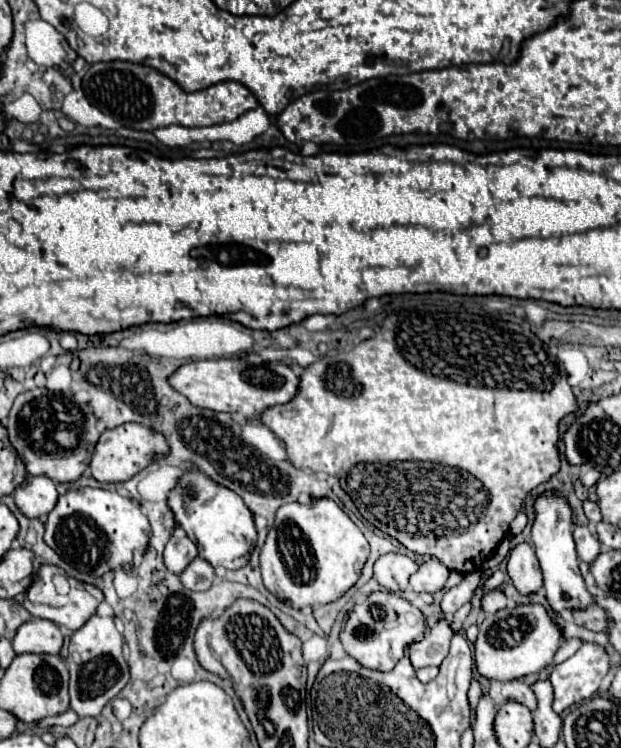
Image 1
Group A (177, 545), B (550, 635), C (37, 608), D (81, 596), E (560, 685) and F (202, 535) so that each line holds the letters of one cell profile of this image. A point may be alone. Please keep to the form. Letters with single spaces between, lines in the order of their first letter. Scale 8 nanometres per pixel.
A
B
C D
E
F

